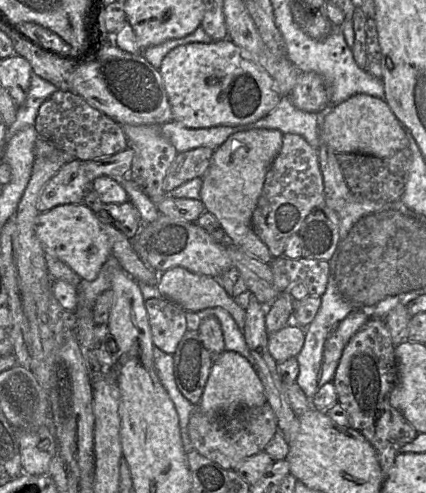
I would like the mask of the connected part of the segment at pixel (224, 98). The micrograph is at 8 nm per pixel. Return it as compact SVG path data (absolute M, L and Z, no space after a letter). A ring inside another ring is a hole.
M230 39L177 46L164 57L158 71L171 107L171 121L186 128L250 124L272 112L281 99L268 73Z

